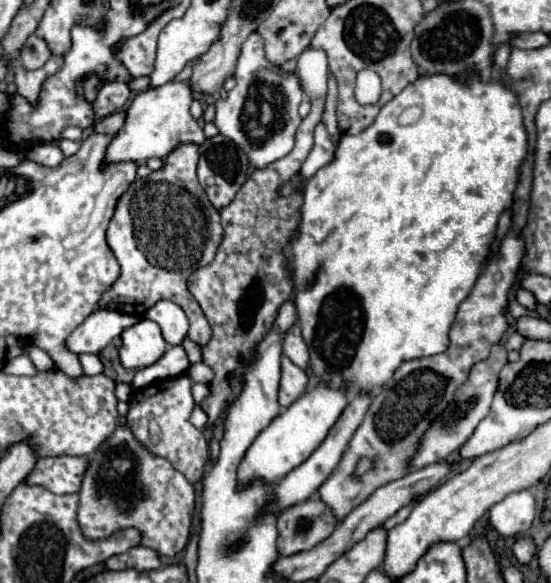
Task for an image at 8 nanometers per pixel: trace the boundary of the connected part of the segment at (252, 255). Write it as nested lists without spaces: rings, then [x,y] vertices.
[[[307,48],[297,58],[297,74],[311,102],[311,112],[297,128],[295,148],[291,154],[273,162],[265,170],[253,170],[235,200],[221,210],[225,238],[215,260],[205,268],[195,270],[189,278],[189,290],[213,330],[209,344],[201,348],[203,362],[215,372],[215,378],[209,384],[211,394],[201,402],[201,408],[209,416],[209,428],[243,388],[243,358],[251,360],[255,356],[255,344],[269,332],[271,322],[277,316],[277,308],[293,296],[293,268],[289,266],[283,248],[299,234],[297,226],[301,224],[303,198],[299,194],[281,198],[277,190],[301,170],[309,150],[313,148],[313,130],[321,122],[327,92],[325,52]]]

